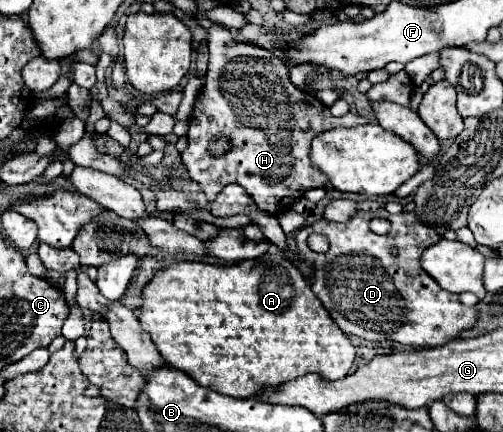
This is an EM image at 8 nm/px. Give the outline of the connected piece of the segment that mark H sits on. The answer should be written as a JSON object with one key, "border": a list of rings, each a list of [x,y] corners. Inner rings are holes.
{"border":[[[199,16],[199,24],[207,28],[209,70],[207,70],[207,84],[203,88],[203,96],[199,94],[195,108],[191,112],[191,118],[189,118],[189,124],[191,124],[189,132],[187,132],[189,144],[181,154],[183,162],[187,164],[191,180],[201,184],[201,192],[205,192],[209,202],[215,200],[215,196],[221,192],[221,188],[225,184],[235,182],[235,184],[243,186],[247,190],[247,194],[253,196],[255,204],[261,210],[265,210],[267,214],[279,216],[285,210],[289,210],[289,204],[295,198],[303,196],[311,188],[323,188],[327,184],[327,176],[319,174],[309,162],[311,138],[323,130],[331,130],[331,128],[339,128],[339,126],[351,128],[351,126],[367,124],[367,120],[353,112],[347,112],[341,118],[331,116],[331,112],[325,104],[321,104],[313,96],[303,94],[303,90],[299,90],[297,86],[291,84],[287,64],[279,56],[275,56],[273,50],[267,50],[267,48],[261,48],[255,44],[237,42],[225,26],[213,24],[205,16]],[[219,136],[225,136],[229,140],[229,150],[221,156],[213,156],[209,152],[209,144]]]}

